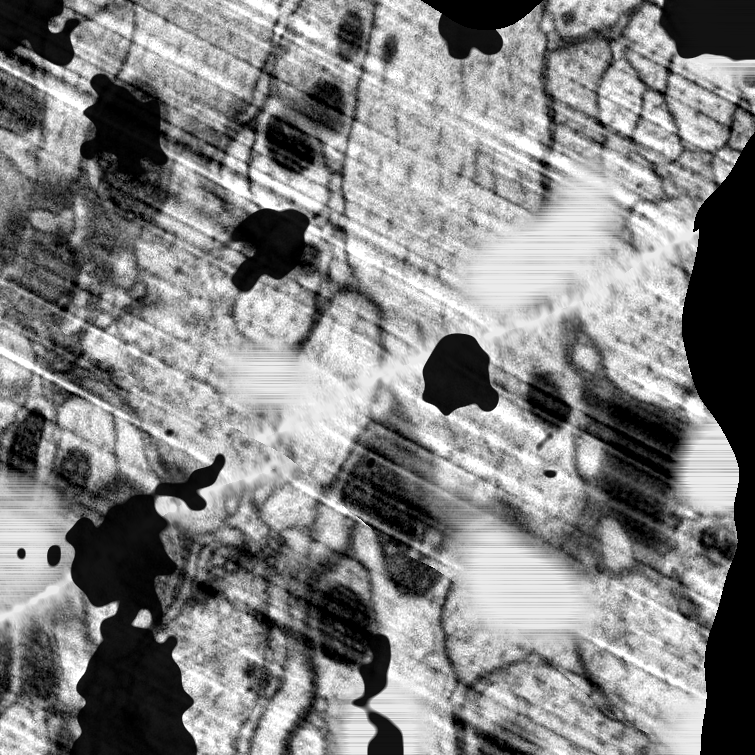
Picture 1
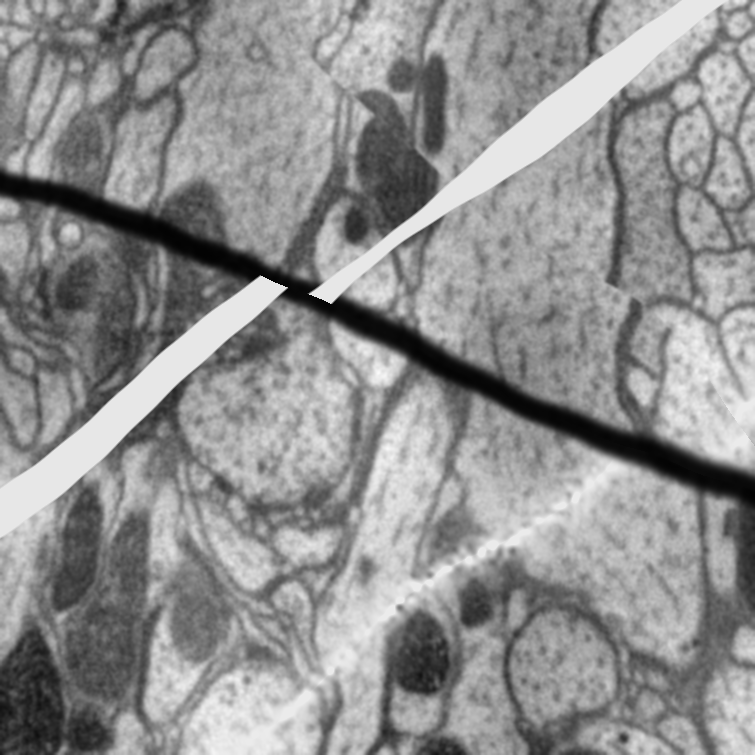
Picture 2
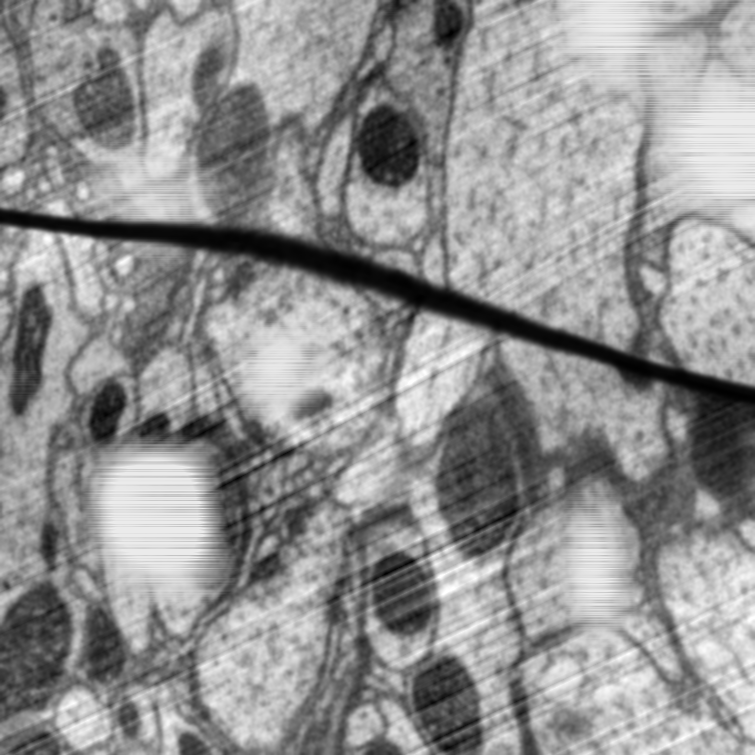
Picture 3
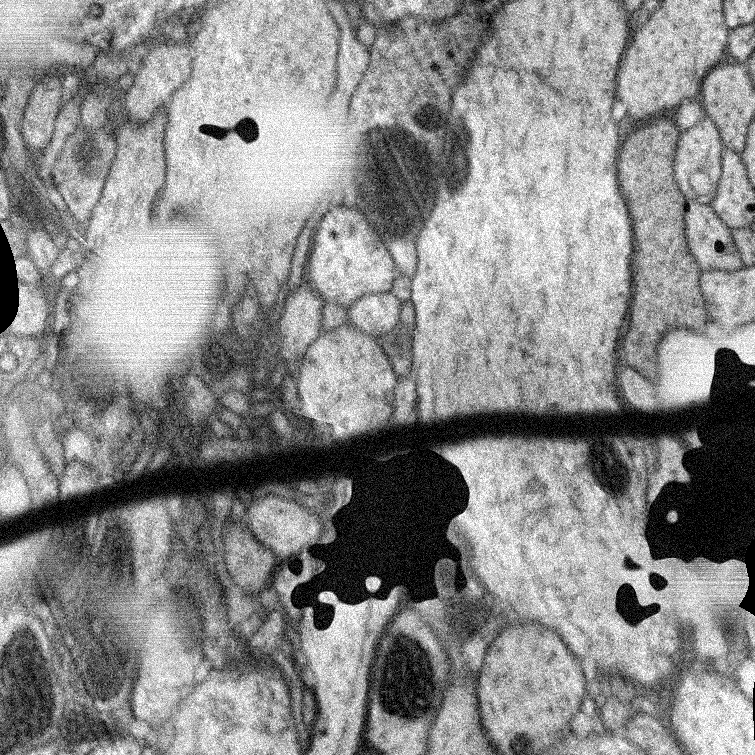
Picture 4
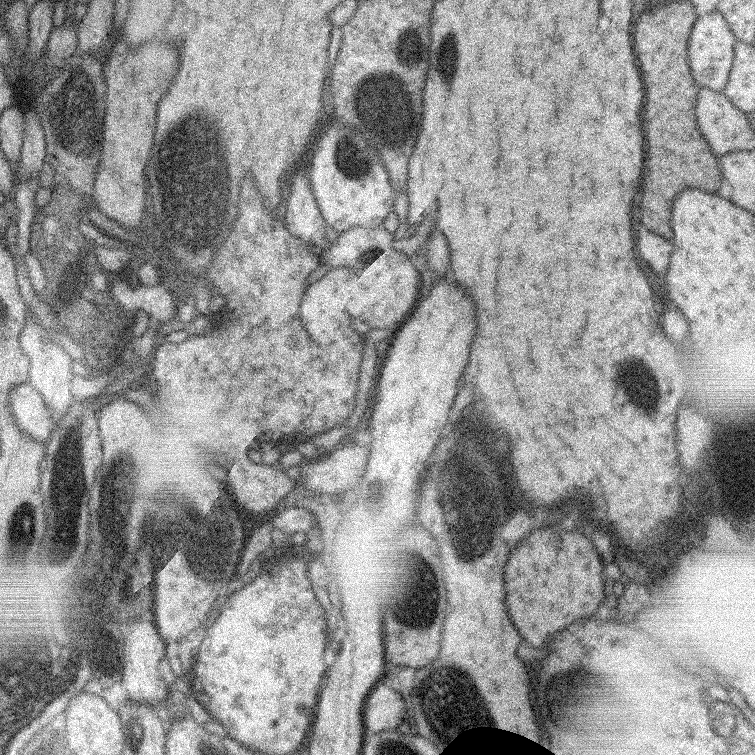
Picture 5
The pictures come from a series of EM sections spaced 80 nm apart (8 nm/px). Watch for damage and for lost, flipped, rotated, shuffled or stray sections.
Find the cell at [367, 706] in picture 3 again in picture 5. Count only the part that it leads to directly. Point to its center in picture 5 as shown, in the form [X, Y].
[386, 710]

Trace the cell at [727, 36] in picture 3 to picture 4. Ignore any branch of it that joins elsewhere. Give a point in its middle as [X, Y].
[728, 95]

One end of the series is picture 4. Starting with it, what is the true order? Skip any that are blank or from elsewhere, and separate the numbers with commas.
4, 2, 5, 1, 3

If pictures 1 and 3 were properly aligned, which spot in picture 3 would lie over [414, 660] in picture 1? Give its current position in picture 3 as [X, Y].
[480, 631]

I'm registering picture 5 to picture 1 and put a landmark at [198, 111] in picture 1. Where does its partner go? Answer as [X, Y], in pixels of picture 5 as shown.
[258, 122]

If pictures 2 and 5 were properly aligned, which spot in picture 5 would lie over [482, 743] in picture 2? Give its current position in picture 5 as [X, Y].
[486, 674]

